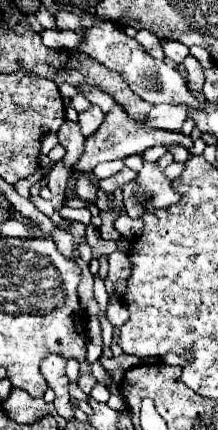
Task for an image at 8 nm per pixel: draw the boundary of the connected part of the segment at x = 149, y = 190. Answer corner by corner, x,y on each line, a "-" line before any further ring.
143,163
137,177
123,185
123,205
129,217
141,217
145,211
155,211
169,207
181,199
173,191
171,181
163,175
157,163

